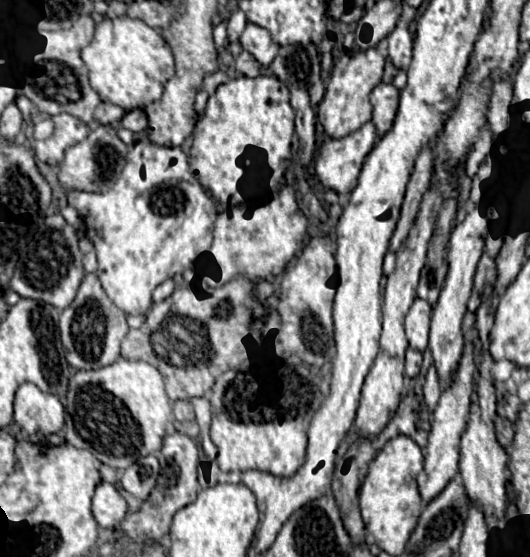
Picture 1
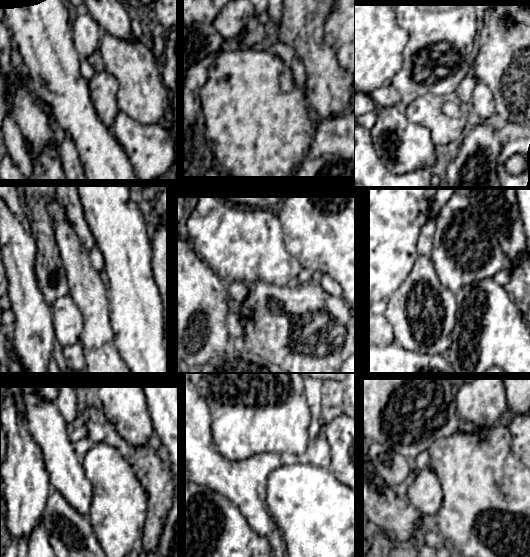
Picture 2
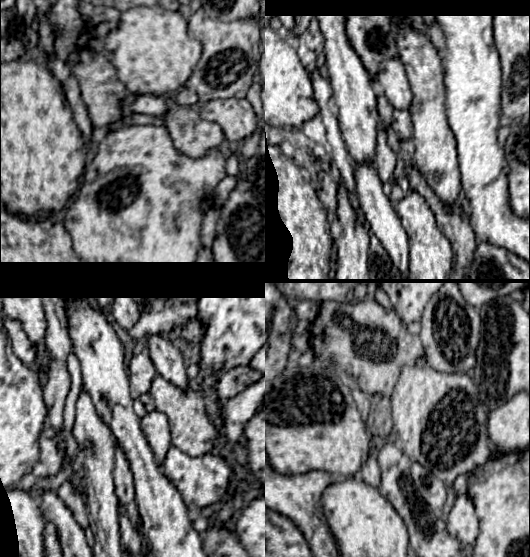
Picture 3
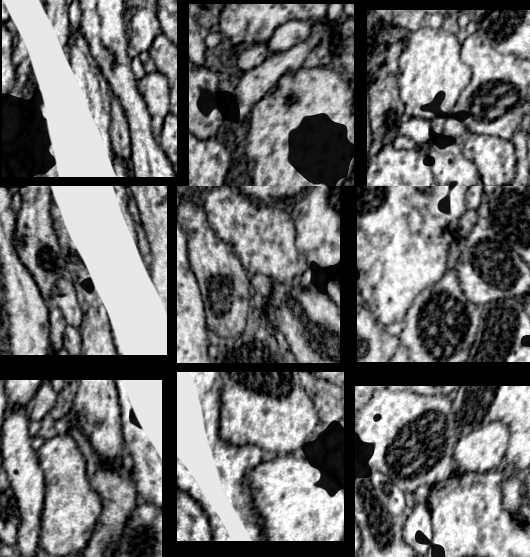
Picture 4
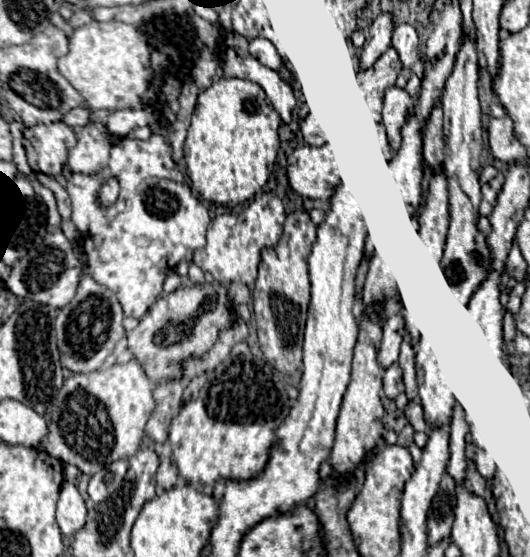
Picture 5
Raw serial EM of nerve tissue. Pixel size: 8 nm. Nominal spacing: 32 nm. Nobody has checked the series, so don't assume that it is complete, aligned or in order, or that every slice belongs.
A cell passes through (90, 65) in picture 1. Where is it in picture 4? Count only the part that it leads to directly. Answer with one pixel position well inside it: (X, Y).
(429, 75)

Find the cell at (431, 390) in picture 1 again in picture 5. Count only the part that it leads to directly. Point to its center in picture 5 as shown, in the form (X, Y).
(414, 412)

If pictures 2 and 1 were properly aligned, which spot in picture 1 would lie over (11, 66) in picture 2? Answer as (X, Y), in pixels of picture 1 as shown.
(477, 75)

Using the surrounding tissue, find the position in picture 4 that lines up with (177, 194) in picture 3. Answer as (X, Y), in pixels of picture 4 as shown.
(419, 217)

